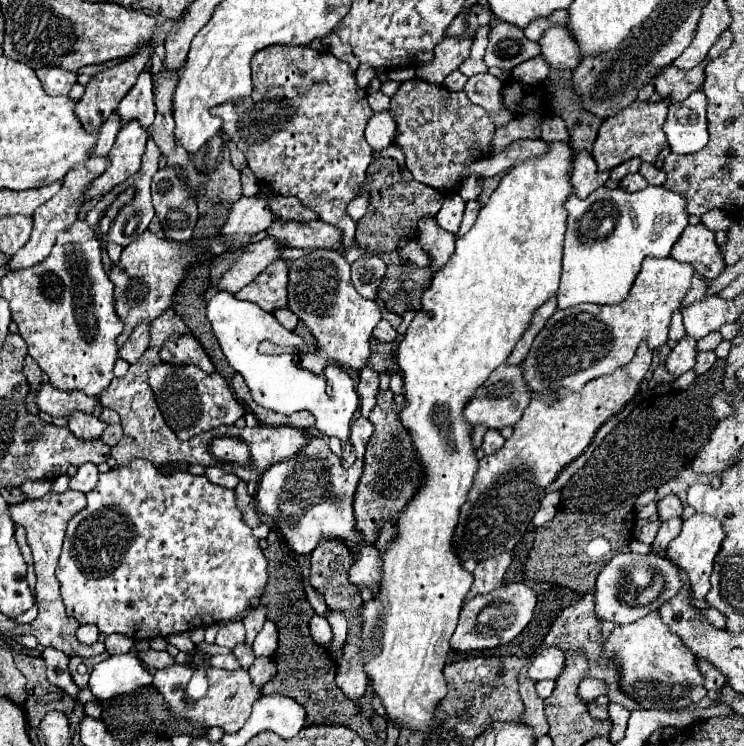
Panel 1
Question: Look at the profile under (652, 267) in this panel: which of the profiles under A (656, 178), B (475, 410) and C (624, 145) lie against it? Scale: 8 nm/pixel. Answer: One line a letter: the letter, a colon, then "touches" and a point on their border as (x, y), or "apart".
A: apart
B: touches (525, 382)
C: apart

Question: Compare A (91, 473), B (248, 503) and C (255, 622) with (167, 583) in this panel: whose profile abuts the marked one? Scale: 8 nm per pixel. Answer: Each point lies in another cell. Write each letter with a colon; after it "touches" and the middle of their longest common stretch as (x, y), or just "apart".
A: touches (95, 485)
B: touches (241, 510)
C: touches (247, 610)

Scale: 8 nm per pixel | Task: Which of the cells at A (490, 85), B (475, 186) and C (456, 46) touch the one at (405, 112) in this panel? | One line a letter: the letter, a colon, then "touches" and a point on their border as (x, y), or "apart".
A: touches (480, 106)
B: touches (459, 184)
C: touches (428, 81)

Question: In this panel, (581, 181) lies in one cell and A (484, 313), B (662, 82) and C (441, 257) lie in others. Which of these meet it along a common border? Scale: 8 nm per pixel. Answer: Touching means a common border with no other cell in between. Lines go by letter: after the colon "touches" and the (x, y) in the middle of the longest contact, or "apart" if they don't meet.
A: touches (571, 174)
B: apart
C: apart

